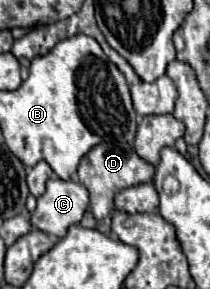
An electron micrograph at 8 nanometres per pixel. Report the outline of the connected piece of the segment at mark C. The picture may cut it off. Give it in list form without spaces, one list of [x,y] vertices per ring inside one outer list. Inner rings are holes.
[[[51,177],[47,191],[37,199],[31,225],[55,239],[63,239],[71,225],[81,223],[87,207],[89,191],[81,183]]]

